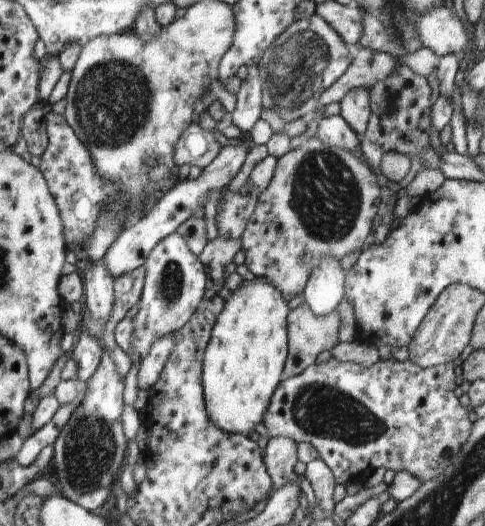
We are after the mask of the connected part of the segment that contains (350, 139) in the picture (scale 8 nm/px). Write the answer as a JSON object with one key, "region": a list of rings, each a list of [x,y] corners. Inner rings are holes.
{"region":[[[340,114],[320,117],[316,137],[324,145],[339,147],[346,151],[354,151],[361,141],[361,137],[351,130]]]}

